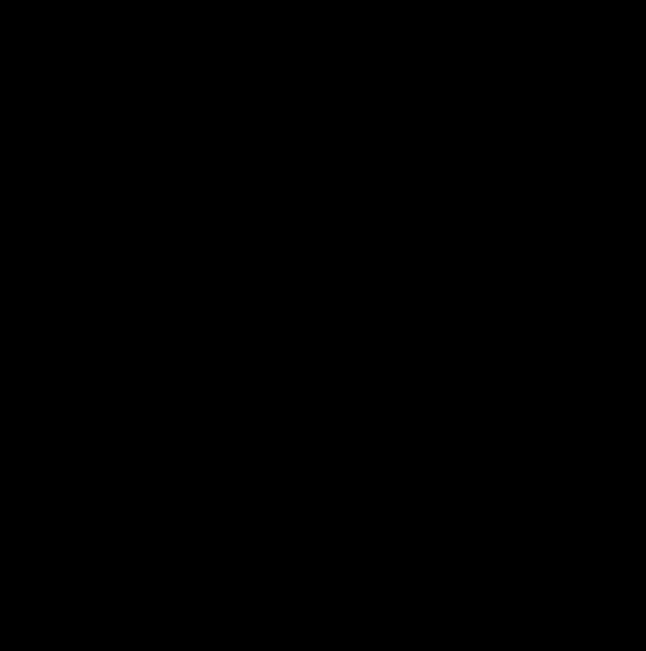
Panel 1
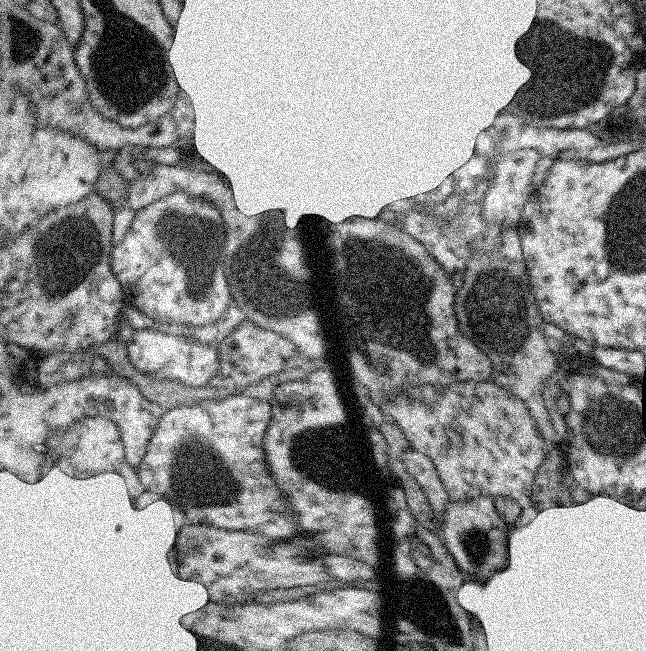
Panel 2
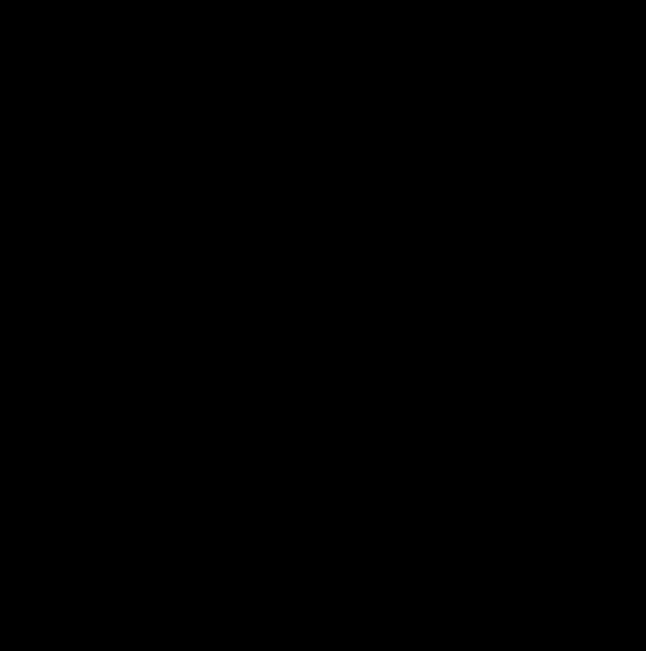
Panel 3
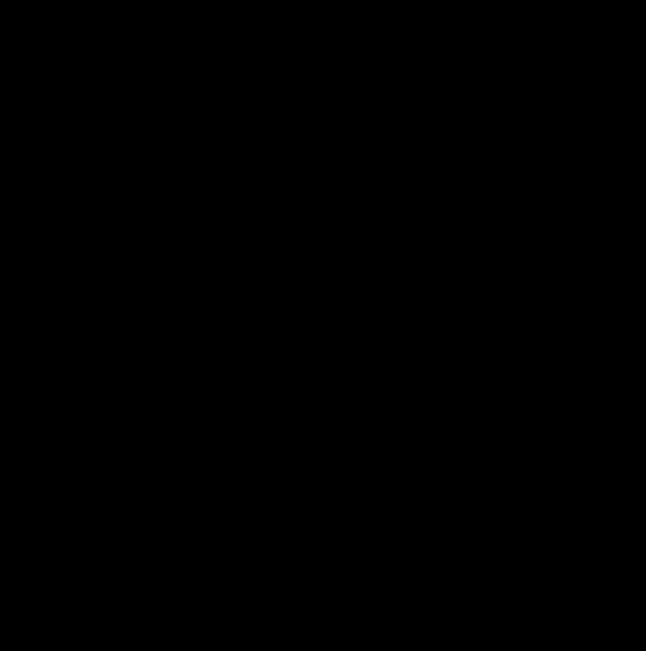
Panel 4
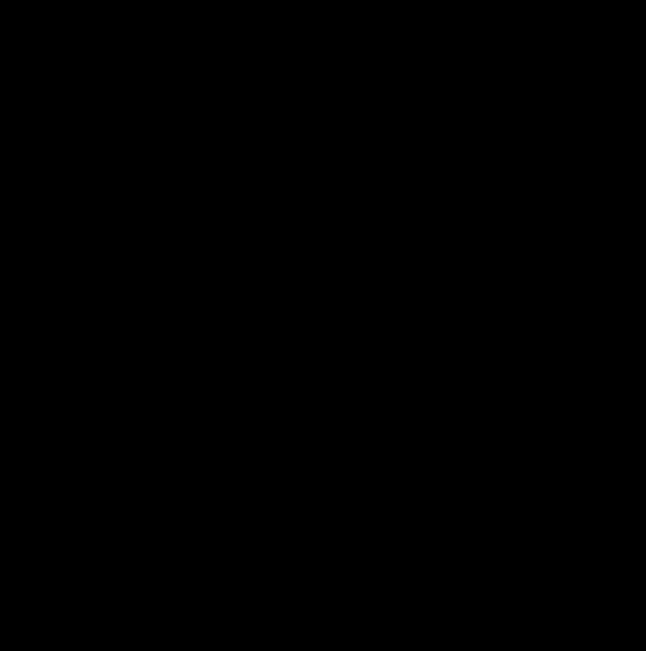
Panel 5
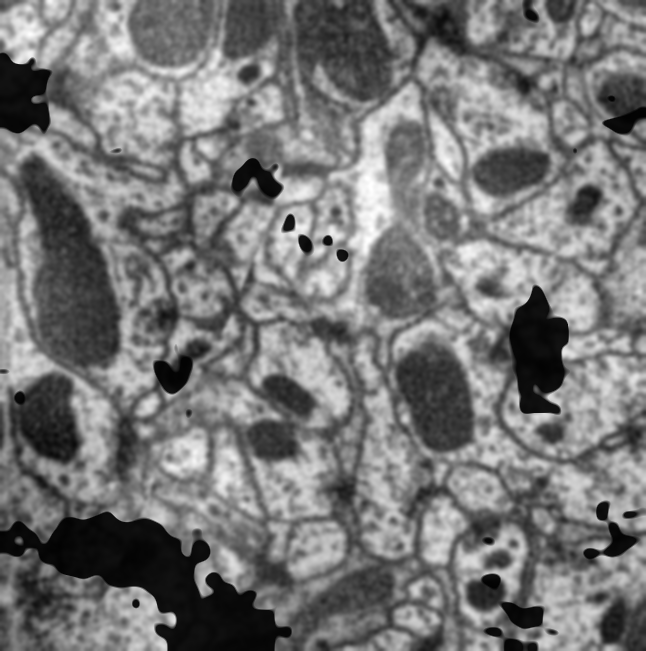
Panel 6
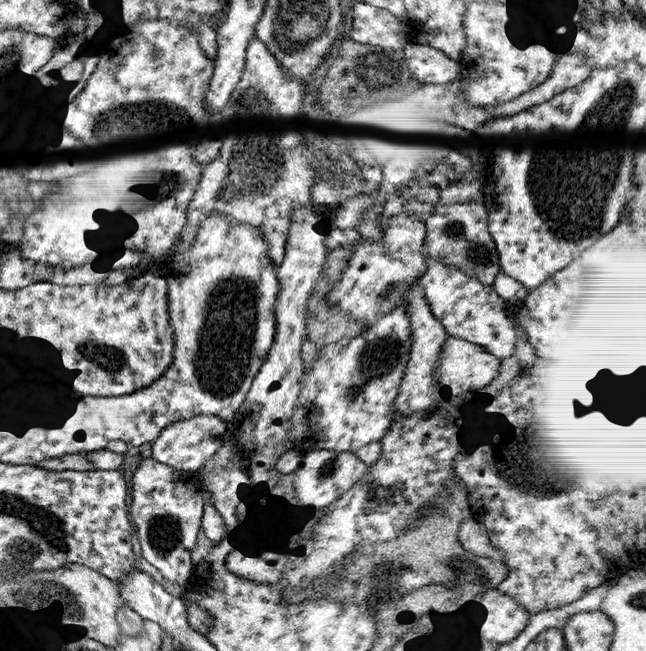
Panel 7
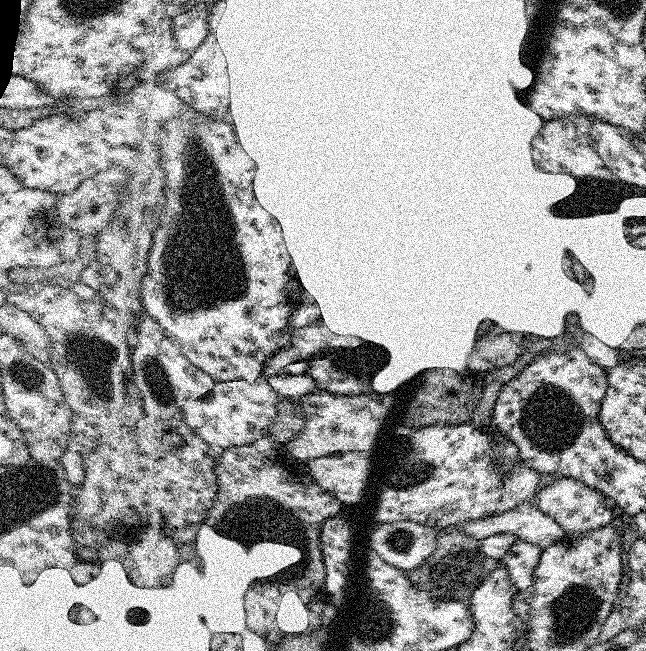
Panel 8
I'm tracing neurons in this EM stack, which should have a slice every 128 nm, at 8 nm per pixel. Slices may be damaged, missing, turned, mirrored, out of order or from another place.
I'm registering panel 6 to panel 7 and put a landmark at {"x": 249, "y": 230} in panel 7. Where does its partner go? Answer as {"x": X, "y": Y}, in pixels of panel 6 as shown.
{"x": 410, "y": 334}

